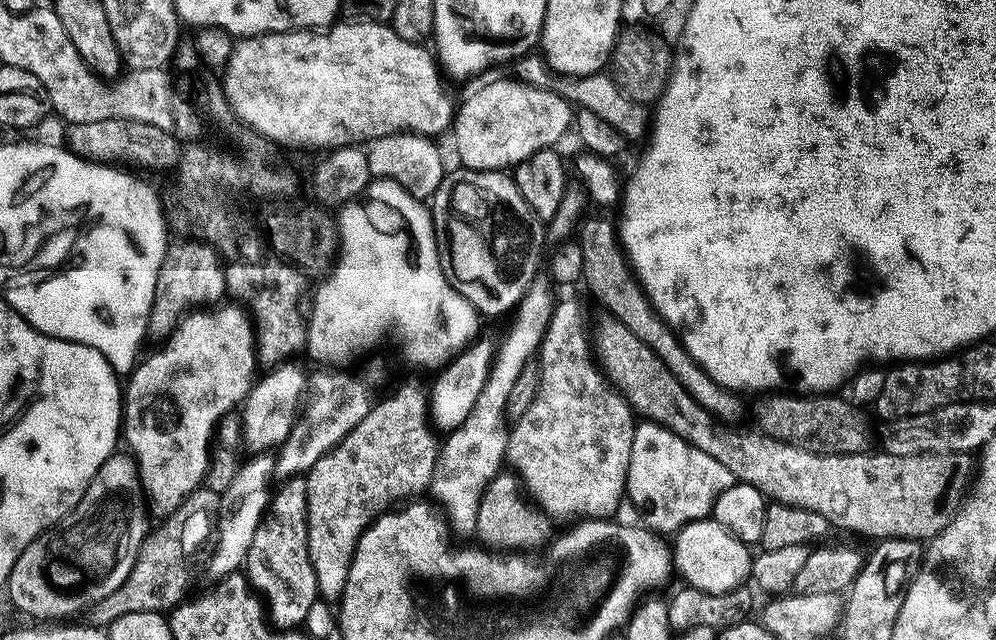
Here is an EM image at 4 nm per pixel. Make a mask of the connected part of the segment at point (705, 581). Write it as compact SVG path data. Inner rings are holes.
M705 518L690 522L675 533L674 568L685 585L698 590L706 590L710 594L729 592L741 587L749 579L753 557L748 556L749 545L734 538L718 521Z

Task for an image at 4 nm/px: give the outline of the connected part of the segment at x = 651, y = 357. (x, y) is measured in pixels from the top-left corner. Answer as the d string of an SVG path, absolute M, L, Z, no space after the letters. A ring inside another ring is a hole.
M611 318L604 320L600 334L597 337L595 335L594 350L604 374L616 385L617 391L633 410L639 415L641 412L645 421L669 428L674 434L678 434L678 438L702 450L702 454L710 454L710 458L722 462L722 466L726 466L726 470L734 474L737 482L754 486L765 498L780 504L789 504L792 508L805 508L814 514L822 514L822 518L826 518L833 529L845 528L848 532L858 532L862 536L876 536L877 541L931 541L932 537L937 536L956 517L965 503L966 493L974 480L972 452L896 457L885 450L865 450L850 452L847 456L823 456L807 452L798 446L790 446L786 442L778 442L759 430L739 432L732 428L736 426L718 423L717 417L698 406L698 402L694 402L694 398L686 394L682 382L678 382L678 378L674 378L674 374L670 374L670 370L662 366L662 358L658 358L658 354L650 350L650 346L634 338L634 334L630 334L630 330L622 326L622 322Z

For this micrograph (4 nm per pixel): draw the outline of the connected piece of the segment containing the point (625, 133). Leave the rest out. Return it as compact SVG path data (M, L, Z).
M525 54L515 61L516 73L515 79L521 84L529 84L534 88L546 88L558 93L564 97L569 104L577 109L585 108L594 114L598 114L598 118L602 118L602 122L609 124L612 129L621 136L625 141L640 140L649 135L650 132L650 112L643 104L635 104L620 85L616 83L611 75L597 74L595 76L563 76L557 74L549 67L548 61L543 55Z

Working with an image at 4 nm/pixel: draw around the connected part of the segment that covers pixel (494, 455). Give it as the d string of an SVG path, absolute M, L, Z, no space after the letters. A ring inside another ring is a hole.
M537 278L533 281L531 288L515 309L515 316L517 315L523 324L514 325L512 332L505 336L501 344L498 344L492 368L488 371L486 386L482 386L482 394L478 394L478 402L474 402L474 410L470 410L466 422L451 429L445 435L448 437L443 437L440 457L436 460L436 469L432 475L430 492L441 500L445 508L443 511L457 533L458 531L471 533L475 529L482 494L505 463L510 431L506 423L510 390L514 387L514 382L518 382L518 374L522 374L522 366L530 363L539 349L541 337L532 328L536 327L537 330L547 328L552 317L554 299L552 300L551 290L553 289L547 283L544 285L542 280Z

